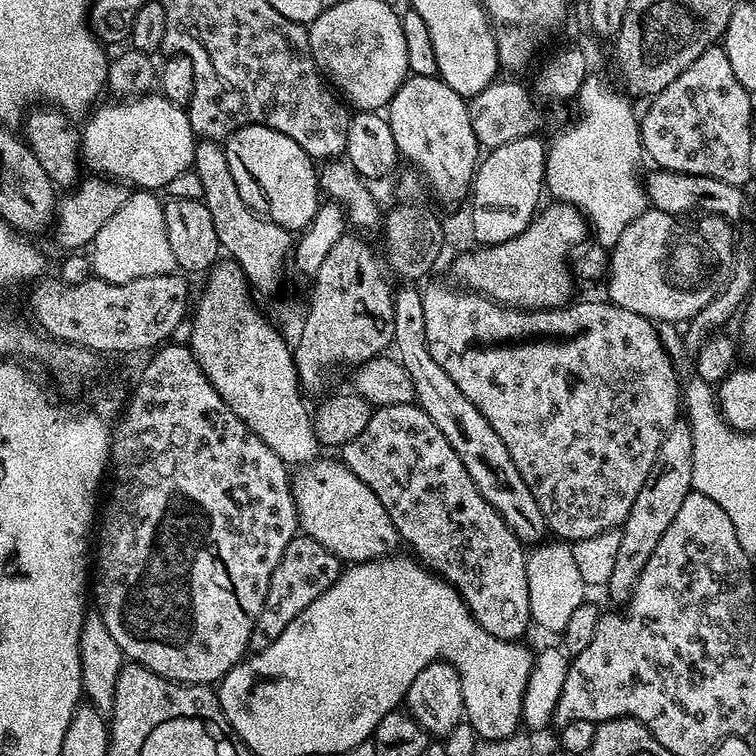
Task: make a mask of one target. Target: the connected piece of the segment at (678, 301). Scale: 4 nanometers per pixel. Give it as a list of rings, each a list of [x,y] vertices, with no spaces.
[[[645,210],[641,216],[635,216],[632,219],[630,226],[626,226],[626,230],[622,230],[622,238],[618,238],[618,242],[610,249],[610,263],[606,277],[606,285],[608,284],[607,299],[611,303],[618,305],[619,308],[625,308],[634,314],[642,314],[647,320],[653,322],[675,325],[677,323],[676,320],[681,320],[681,322],[691,320],[694,314],[698,314],[698,310],[705,308],[715,298],[720,287],[728,281],[728,276],[732,273],[732,262],[734,259],[734,236],[732,240],[732,228],[733,225],[725,220],[723,216],[704,214],[699,218],[685,218],[684,216],[672,216],[668,212]]]

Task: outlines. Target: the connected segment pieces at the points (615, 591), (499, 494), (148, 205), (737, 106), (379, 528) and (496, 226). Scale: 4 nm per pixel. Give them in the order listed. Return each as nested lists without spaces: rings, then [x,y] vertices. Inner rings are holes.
[[[677,418],[674,426],[666,434],[662,446],[658,450],[658,458],[652,467],[651,479],[634,498],[634,506],[630,506],[630,514],[624,519],[619,529],[620,542],[618,555],[614,558],[614,570],[606,585],[608,596],[613,605],[623,606],[632,597],[634,586],[646,566],[650,562],[650,554],[654,554],[654,546],[666,534],[666,526],[674,522],[674,514],[678,514],[682,502],[686,502],[688,495],[693,492],[692,471],[694,470],[694,438],[692,428],[687,419]]]
[[[416,286],[395,289],[392,297],[394,306],[394,341],[395,355],[406,374],[413,380],[416,391],[415,403],[426,414],[430,414],[430,422],[446,434],[446,442],[454,446],[454,454],[462,458],[462,466],[466,466],[466,474],[470,474],[470,482],[478,486],[478,492],[502,514],[506,526],[514,530],[521,544],[535,546],[549,535],[548,523],[538,507],[534,494],[530,494],[530,486],[526,486],[526,478],[518,474],[518,466],[514,466],[514,458],[510,458],[510,450],[506,450],[506,442],[494,434],[494,426],[486,422],[480,410],[454,386],[454,380],[434,362],[426,342],[426,314],[422,310],[422,292]]]
[[[136,190],[128,201],[98,230],[90,245],[90,268],[95,279],[121,284],[134,278],[166,274],[176,268],[174,250],[166,238],[164,205],[152,190]]]
[[[713,46],[701,56],[694,58],[666,90],[651,97],[648,109],[640,121],[640,147],[643,155],[653,160],[656,168],[665,168],[671,172],[694,174],[718,178],[741,186],[747,185],[752,176],[752,100],[749,91],[739,82],[730,66],[730,60],[723,47]]]
[[[317,458],[310,464],[305,464],[299,469],[300,472],[291,477],[290,483],[292,485],[292,497],[296,503],[296,518],[298,521],[298,528],[303,535],[314,538],[314,542],[318,542],[322,546],[326,546],[326,550],[330,550],[336,555],[337,560],[341,562],[359,562],[362,560],[379,560],[381,558],[387,557],[395,544],[399,545],[401,543],[400,535],[396,532],[396,527],[394,522],[390,522],[390,514],[386,514],[386,506],[382,506],[382,502],[378,502],[378,498],[374,494],[374,490],[370,490],[366,486],[366,482],[362,482],[362,478],[358,478],[358,474],[351,472],[347,466],[344,465],[339,459],[336,460],[323,460],[323,458]]]
[[[534,135],[506,142],[506,146],[491,149],[477,163],[470,189],[472,209],[468,212],[468,220],[481,245],[501,244],[514,238],[526,228],[541,207],[540,192],[542,196],[546,188],[546,144],[540,139],[539,135]]]

